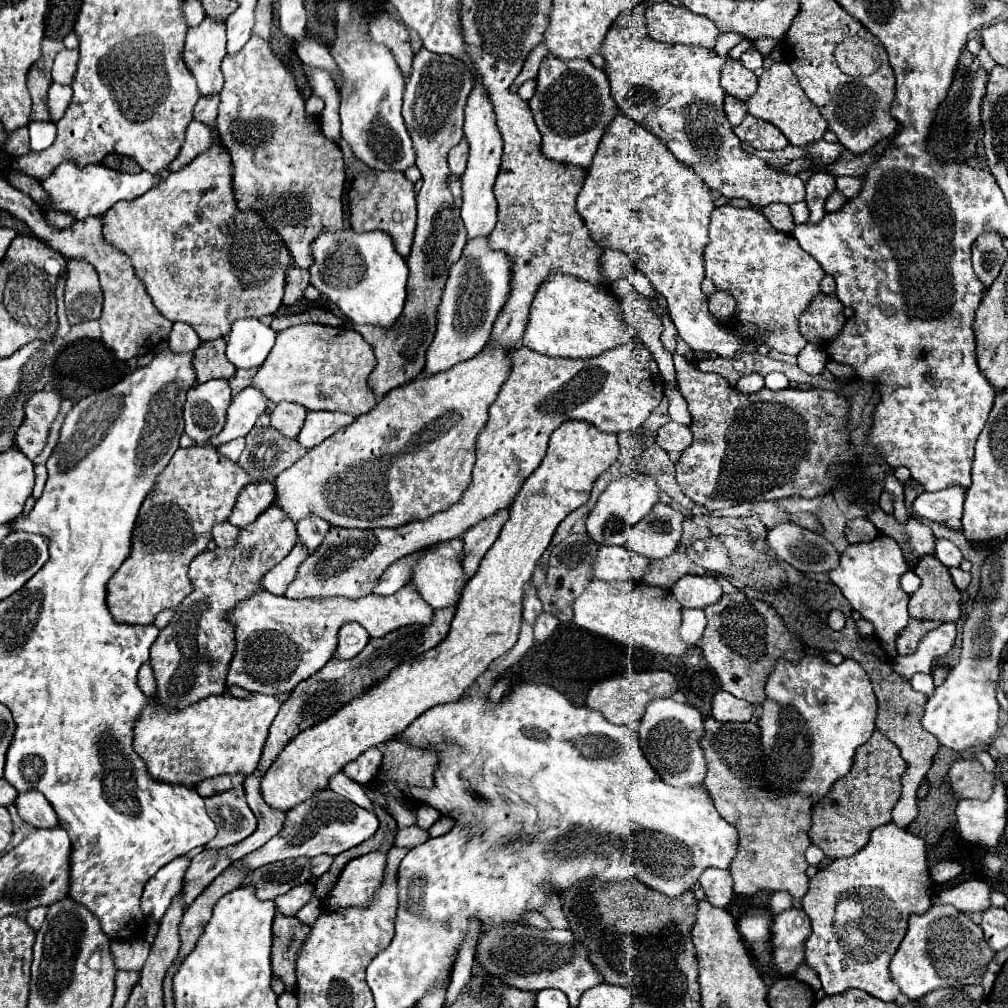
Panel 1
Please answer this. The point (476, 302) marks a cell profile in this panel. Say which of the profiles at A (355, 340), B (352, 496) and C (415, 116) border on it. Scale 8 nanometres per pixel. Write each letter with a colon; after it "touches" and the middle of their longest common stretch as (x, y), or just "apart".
A: apart
B: touches (457, 363)
C: touches (438, 307)

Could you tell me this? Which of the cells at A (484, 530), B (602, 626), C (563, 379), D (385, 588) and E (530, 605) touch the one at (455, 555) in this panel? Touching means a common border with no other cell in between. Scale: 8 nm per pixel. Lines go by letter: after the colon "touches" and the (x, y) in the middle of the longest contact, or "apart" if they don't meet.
A: touches (461, 559)
B: apart
C: touches (438, 543)
D: touches (413, 567)
E: apart

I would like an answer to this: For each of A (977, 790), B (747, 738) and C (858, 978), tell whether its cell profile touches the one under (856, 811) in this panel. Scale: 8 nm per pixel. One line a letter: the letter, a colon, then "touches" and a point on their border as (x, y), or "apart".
A: apart
B: touches (811, 823)
C: touches (864, 845)

